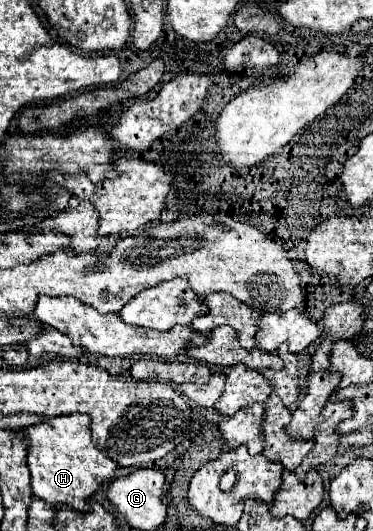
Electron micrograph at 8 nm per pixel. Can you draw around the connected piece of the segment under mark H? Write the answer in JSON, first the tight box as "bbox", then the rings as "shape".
{"bbox":[18,413,118,511],"shape":[[[84,413],[58,415],[42,419],[36,425],[18,431],[30,439],[30,473],[32,493],[50,505],[66,505],[78,511],[90,511],[86,499],[114,475],[118,467],[110,457],[102,455],[90,439],[90,417]]]}

